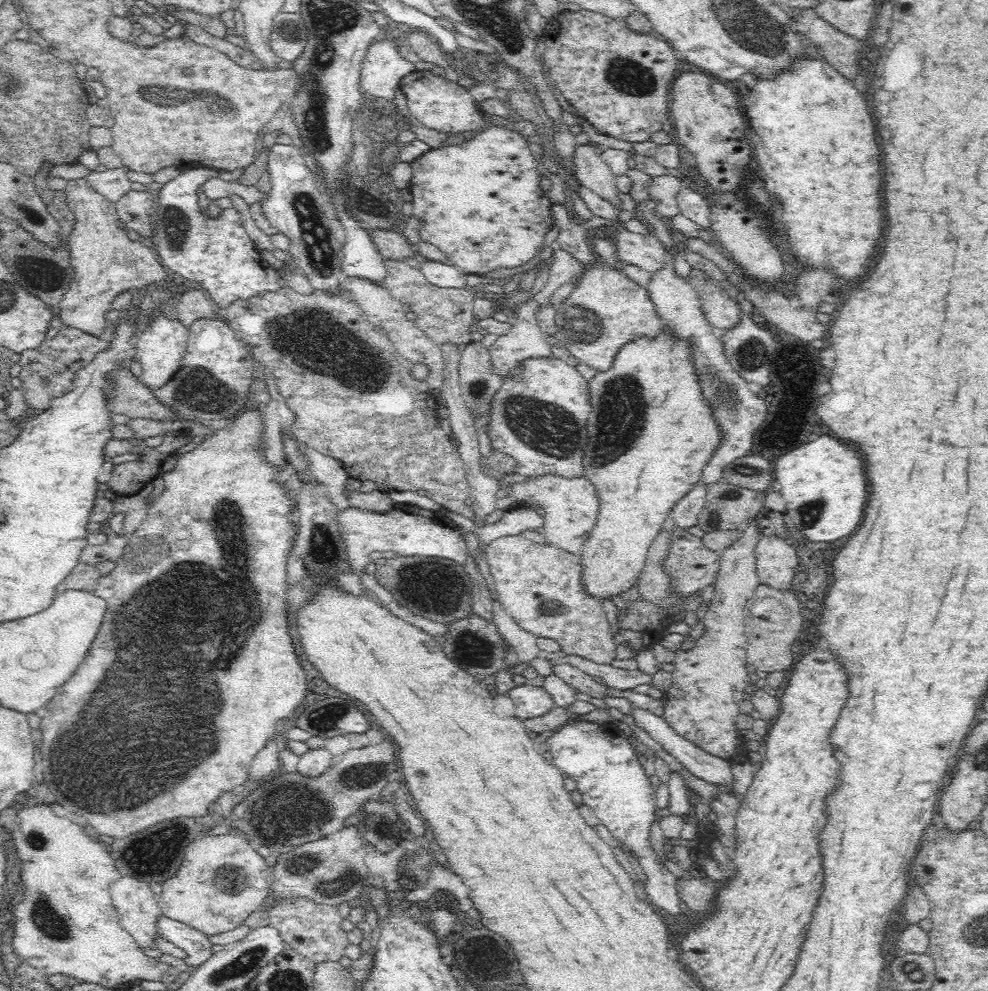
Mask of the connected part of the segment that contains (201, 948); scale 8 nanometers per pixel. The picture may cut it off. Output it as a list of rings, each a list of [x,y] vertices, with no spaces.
[[[164,914],[158,917],[157,927],[160,937],[186,952],[183,960],[188,966],[196,968],[212,956],[214,945],[206,933]]]

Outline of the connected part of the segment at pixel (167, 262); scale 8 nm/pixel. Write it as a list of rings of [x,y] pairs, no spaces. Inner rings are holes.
[[[214,167],[190,168],[190,170],[181,172],[176,178],[163,184],[158,194],[158,208],[176,208],[176,210],[180,210],[184,214],[188,230],[186,230],[186,234],[182,234],[180,252],[178,252],[178,246],[168,240],[168,234],[172,234],[172,232],[160,230],[160,226],[156,230],[152,230],[150,242],[148,243],[154,249],[163,266],[178,272],[180,276],[184,276],[184,279],[192,278],[200,288],[203,288],[203,292],[213,302],[216,310],[223,312],[234,300],[248,300],[248,298],[264,294],[264,292],[276,292],[282,284],[278,272],[274,268],[270,268],[268,262],[262,260],[260,252],[254,246],[254,241],[248,238],[248,233],[245,228],[242,228],[240,217],[238,217],[234,207],[220,209],[218,214],[205,214],[200,210],[198,188],[201,188],[209,178],[216,178],[216,176],[218,176],[218,170]]]

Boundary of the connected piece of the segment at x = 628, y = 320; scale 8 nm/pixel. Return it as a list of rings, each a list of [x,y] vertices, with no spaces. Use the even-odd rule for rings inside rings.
[[[599,260],[585,268],[577,277],[577,284],[572,293],[564,302],[563,307],[559,309],[564,317],[564,325],[560,328],[559,336],[564,342],[563,345],[578,362],[588,365],[590,370],[597,372],[610,370],[618,349],[627,342],[644,337],[655,338],[664,331],[662,322],[654,310],[645,287],[631,280],[620,269]]]

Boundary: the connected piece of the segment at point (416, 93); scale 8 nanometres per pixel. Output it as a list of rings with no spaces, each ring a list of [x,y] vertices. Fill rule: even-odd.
[[[412,71],[408,76],[400,80],[399,90],[406,96],[406,108],[412,115],[412,118],[420,122],[422,126],[429,129],[436,129],[438,131],[446,132],[465,132],[470,131],[473,128],[481,128],[483,114],[478,112],[475,99],[466,91],[462,86],[459,86],[456,82],[456,78],[441,78],[440,76],[434,76],[430,71]]]

